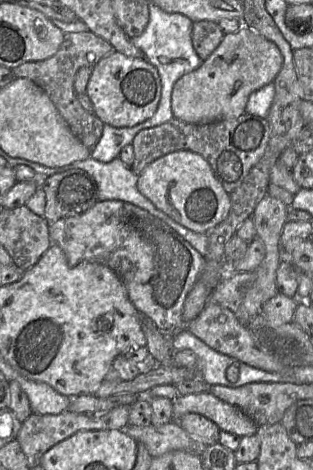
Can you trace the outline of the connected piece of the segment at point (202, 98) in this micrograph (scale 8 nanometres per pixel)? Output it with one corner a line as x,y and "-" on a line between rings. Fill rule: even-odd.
242,27
235,33
226,34
219,46
199,68
183,75
175,82
171,94
173,117
192,124
236,118
244,113
246,102
252,92
274,81
282,64
283,55
277,45
254,30

